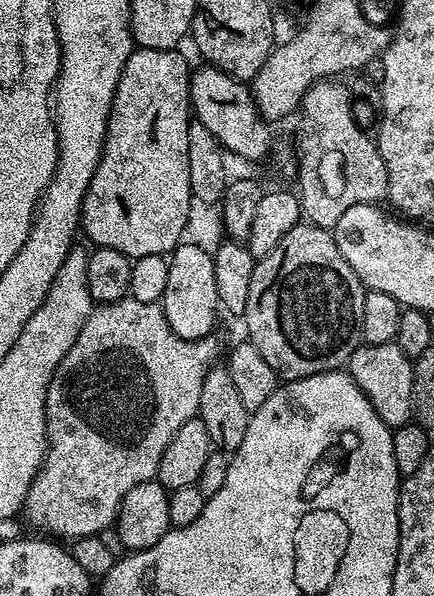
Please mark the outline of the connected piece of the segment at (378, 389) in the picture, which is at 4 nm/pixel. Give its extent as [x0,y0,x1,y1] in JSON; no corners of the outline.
[348,341,414,428]

